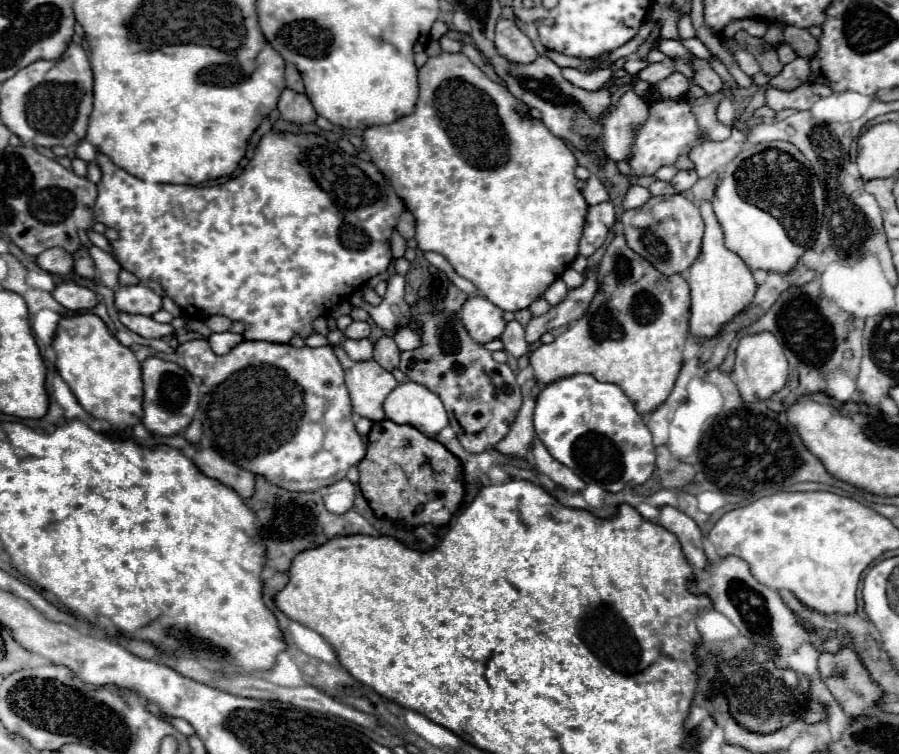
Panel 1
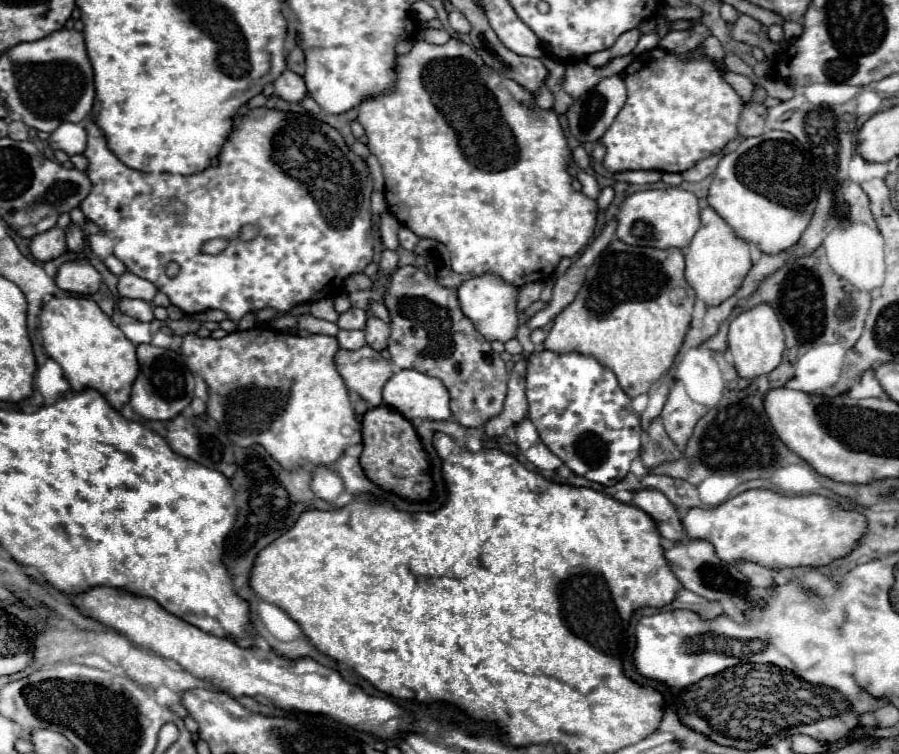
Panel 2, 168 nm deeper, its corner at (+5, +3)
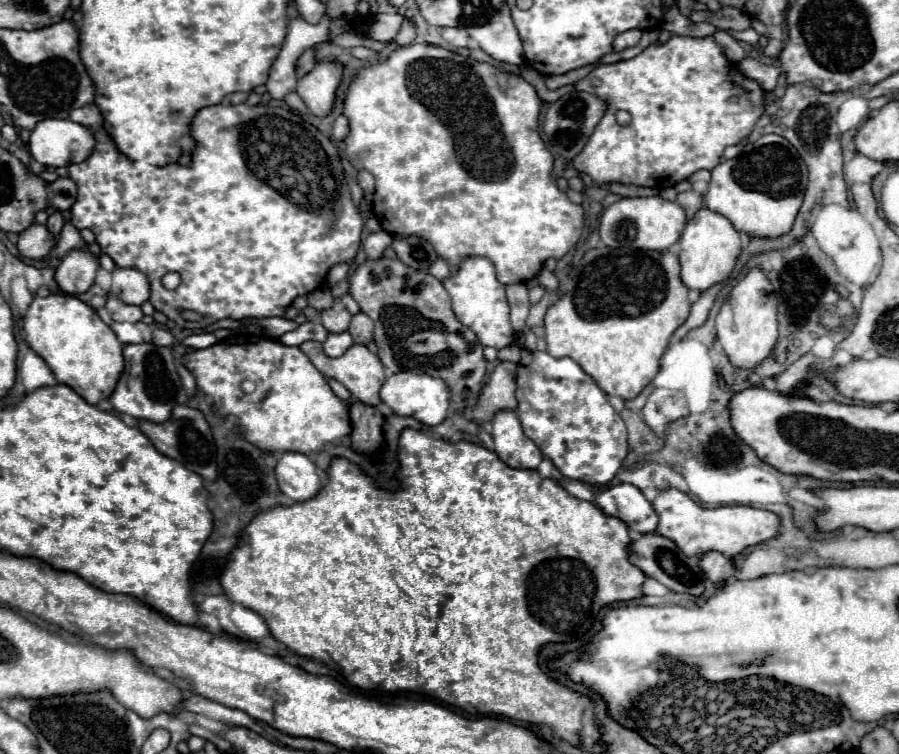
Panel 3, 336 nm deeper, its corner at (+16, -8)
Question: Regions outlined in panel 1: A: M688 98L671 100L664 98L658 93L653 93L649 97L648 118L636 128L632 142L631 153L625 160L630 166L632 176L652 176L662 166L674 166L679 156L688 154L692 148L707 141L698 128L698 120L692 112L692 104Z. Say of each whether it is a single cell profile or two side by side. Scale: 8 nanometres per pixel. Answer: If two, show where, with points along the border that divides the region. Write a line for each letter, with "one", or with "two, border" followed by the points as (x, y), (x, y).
A: one

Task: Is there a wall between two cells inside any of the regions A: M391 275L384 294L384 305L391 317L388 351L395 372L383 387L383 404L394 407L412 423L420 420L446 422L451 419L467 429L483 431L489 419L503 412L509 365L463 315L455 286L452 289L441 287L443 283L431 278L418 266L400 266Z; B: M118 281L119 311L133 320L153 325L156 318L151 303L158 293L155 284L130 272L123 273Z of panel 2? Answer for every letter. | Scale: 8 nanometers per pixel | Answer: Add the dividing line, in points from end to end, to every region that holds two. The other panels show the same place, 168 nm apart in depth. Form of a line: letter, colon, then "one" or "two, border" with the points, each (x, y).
A: two, border (395, 369), (413, 368), (434, 376), (448, 393), (451, 418)
B: two, border (120, 298), (141, 298), (150, 304)

